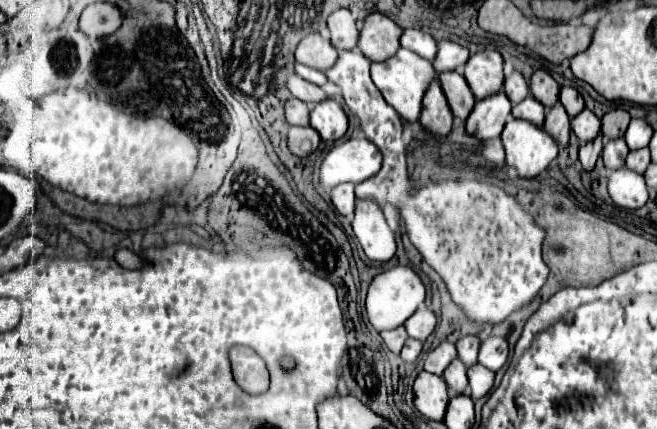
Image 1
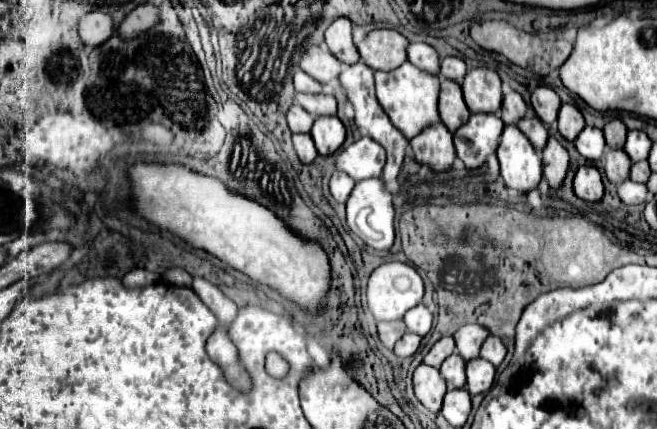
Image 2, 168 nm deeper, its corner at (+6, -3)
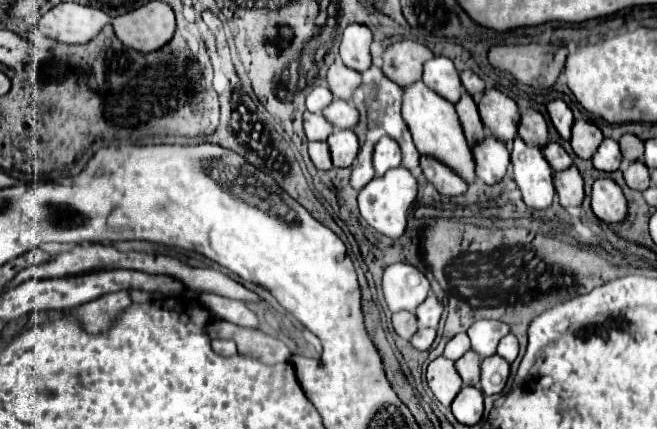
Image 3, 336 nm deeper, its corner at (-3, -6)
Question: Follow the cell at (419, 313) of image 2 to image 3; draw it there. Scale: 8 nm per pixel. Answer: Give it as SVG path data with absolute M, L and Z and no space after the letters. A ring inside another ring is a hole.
M430 294L418 308L416 308L416 316L418 316L418 324L420 326L430 326L430 328L438 328L440 316L442 316L442 304L440 300Z

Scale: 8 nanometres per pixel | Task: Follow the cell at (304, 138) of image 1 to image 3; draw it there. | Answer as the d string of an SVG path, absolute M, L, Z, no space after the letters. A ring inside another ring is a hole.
M310 142L308 150L310 150L310 158L318 170L330 170L332 168L330 148L326 142Z

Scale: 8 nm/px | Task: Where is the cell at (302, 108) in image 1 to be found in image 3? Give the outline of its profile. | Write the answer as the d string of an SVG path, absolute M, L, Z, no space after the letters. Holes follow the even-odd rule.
M304 114L304 130L308 140L328 140L328 136L334 132L334 126L322 116L322 114Z

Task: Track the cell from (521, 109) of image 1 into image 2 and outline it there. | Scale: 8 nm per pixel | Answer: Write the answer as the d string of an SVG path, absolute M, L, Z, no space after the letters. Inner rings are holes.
M525 115L523 119L517 121L517 127L531 139L531 143L535 143L535 149L541 153L543 151L543 143L547 143L547 127L541 123L541 119L537 115Z

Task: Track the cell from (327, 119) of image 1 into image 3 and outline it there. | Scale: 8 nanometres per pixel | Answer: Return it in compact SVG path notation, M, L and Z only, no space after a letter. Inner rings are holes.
M336 130L328 138L332 162L336 168L350 168L358 154L358 138L352 130Z

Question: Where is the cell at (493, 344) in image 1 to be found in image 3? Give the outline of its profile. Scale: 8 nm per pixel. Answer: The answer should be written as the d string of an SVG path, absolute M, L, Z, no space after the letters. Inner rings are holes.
M508 334L500 340L500 346L498 346L498 354L506 360L506 362L514 362L516 356L518 356L518 340L514 334Z

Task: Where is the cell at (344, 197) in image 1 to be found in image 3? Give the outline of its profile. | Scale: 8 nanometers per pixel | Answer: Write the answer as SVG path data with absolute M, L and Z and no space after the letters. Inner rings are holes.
M364 142L364 146L360 148L360 154L352 166L352 186L356 190L364 188L372 178L374 178L374 166L372 166L372 150L374 150L374 142Z

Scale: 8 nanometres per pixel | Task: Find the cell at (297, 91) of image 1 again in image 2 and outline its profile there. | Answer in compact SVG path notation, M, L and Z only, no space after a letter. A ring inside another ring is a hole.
M295 93L295 101L313 117L319 115L335 115L337 113L337 101L331 95L311 95L311 93Z

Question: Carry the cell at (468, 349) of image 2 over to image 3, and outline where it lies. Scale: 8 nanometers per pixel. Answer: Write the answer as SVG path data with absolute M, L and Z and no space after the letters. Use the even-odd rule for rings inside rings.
M480 320L468 328L472 350L482 358L496 354L496 346L506 334L510 334L510 326L498 320Z

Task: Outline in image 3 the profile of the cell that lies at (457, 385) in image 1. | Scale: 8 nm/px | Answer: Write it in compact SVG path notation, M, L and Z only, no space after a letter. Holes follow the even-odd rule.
M468 350L462 358L456 360L456 370L460 372L466 386L478 386L478 382L480 382L480 362L482 362L482 358L472 350Z

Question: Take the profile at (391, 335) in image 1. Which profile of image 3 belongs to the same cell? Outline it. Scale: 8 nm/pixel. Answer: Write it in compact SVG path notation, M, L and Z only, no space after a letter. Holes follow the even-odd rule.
M406 310L394 312L392 314L392 324L394 324L394 330L402 338L406 338L406 340L410 340L412 334L418 330L418 318L416 318L416 314L414 312L406 312Z

